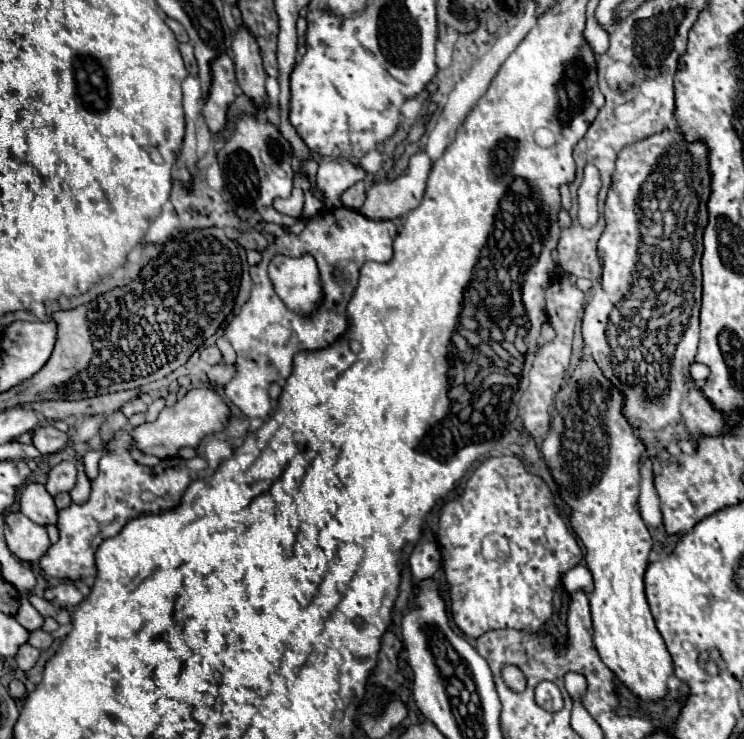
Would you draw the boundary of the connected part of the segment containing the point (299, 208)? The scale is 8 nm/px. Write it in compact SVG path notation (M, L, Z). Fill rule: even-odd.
M295 184L293 186L293 194L289 198L277 198L273 202L273 208L281 214L287 214L287 216L293 216L293 218L301 218L301 212L303 212L303 202L305 202L305 196L301 192L301 186Z

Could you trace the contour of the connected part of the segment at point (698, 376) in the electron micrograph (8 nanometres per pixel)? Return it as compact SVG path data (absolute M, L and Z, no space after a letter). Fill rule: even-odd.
M691 364L691 378L697 384L705 384L707 376L709 376L709 368L705 364Z

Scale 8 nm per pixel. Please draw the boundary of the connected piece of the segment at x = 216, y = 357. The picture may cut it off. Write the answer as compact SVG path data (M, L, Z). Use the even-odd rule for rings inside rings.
M205 346L201 348L201 360L205 360L207 364L219 364L221 360L221 352L217 346Z

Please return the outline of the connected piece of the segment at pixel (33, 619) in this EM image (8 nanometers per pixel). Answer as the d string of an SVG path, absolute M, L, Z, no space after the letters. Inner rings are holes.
M21 596L21 606L19 606L19 612L17 612L15 618L17 618L17 622L19 622L23 628L27 628L29 632L33 632L33 630L37 630L37 628L43 626L43 616L27 602L25 596Z

